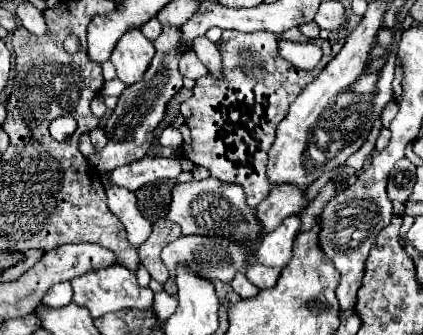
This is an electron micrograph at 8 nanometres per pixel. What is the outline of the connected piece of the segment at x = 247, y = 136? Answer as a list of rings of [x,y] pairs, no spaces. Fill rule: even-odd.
[[[291,28],[283,34],[273,32],[253,32],[243,34],[237,30],[225,30],[217,42],[225,78],[221,82],[205,76],[205,86],[213,90],[213,102],[183,102],[181,114],[191,130],[193,152],[187,156],[191,162],[209,168],[211,176],[223,182],[241,184],[247,194],[247,204],[257,206],[271,192],[271,182],[267,182],[267,150],[275,140],[275,128],[285,118],[291,102],[301,94],[301,90],[325,68],[331,60],[329,42],[315,38],[313,42],[321,46],[323,58],[315,70],[301,70],[281,58],[279,42],[309,42],[299,28]]]

